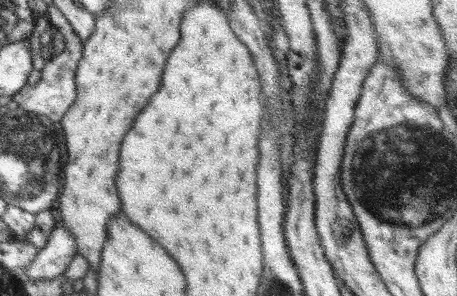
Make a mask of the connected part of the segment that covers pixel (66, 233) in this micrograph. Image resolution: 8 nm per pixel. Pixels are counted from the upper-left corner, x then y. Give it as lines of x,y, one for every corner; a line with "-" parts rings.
64,221
54,226
46,246
38,251
34,261
26,267
26,274
34,280
62,276
76,254
76,238

